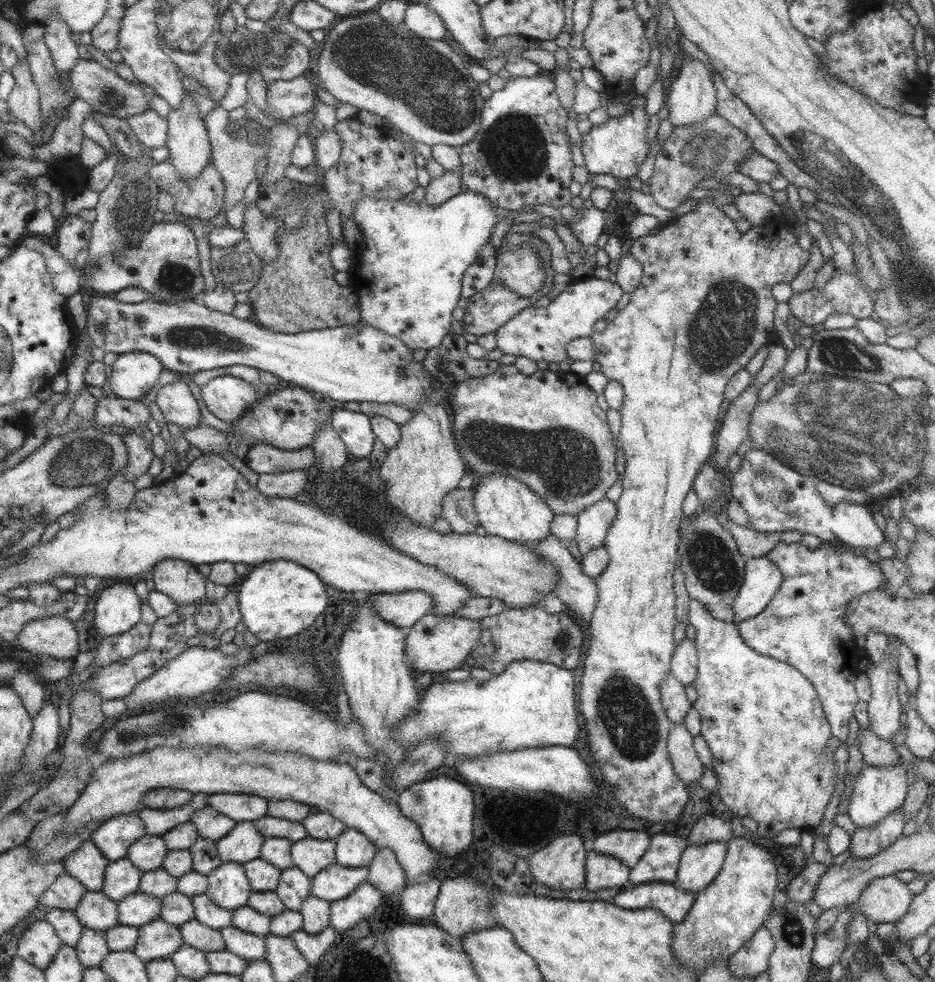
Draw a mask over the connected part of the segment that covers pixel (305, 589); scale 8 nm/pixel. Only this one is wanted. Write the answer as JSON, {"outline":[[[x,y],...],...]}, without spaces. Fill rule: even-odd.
{"outline":[[[269,561],[252,566],[251,570],[237,581],[238,611],[244,630],[251,632],[260,642],[287,638],[307,628],[325,608],[327,594],[318,573],[313,574],[306,566],[291,561]]]}

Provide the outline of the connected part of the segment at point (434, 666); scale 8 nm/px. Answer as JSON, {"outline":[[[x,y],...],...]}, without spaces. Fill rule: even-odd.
{"outline":[[[424,614],[410,626],[406,638],[406,657],[416,672],[445,672],[459,668],[481,636],[481,624],[453,615]]]}

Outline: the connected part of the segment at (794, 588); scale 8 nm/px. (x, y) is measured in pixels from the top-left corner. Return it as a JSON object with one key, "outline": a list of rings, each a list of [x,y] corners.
{"outline":[[[778,542],[772,551],[763,558],[778,565],[783,575],[782,584],[765,611],[738,622],[738,632],[742,640],[756,653],[793,665],[814,685],[819,700],[822,701],[826,719],[830,723],[832,736],[844,742],[849,734],[849,730],[847,730],[849,716],[853,714],[853,708],[857,704],[853,680],[859,674],[859,670],[857,670],[857,654],[853,654],[853,650],[855,650],[853,640],[851,640],[853,632],[850,632],[850,625],[846,624],[842,616],[846,614],[846,604],[850,603],[851,599],[886,587],[885,575],[875,562],[870,562],[866,557],[854,556],[844,550],[841,554],[837,554],[834,547],[826,545],[817,546],[814,550],[807,550],[800,542]]]}

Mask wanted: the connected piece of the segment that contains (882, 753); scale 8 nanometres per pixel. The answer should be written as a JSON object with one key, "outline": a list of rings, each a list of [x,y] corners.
{"outline":[[[858,729],[855,744],[863,755],[864,765],[873,768],[895,768],[902,766],[899,755],[891,741],[878,737],[871,729]]]}

